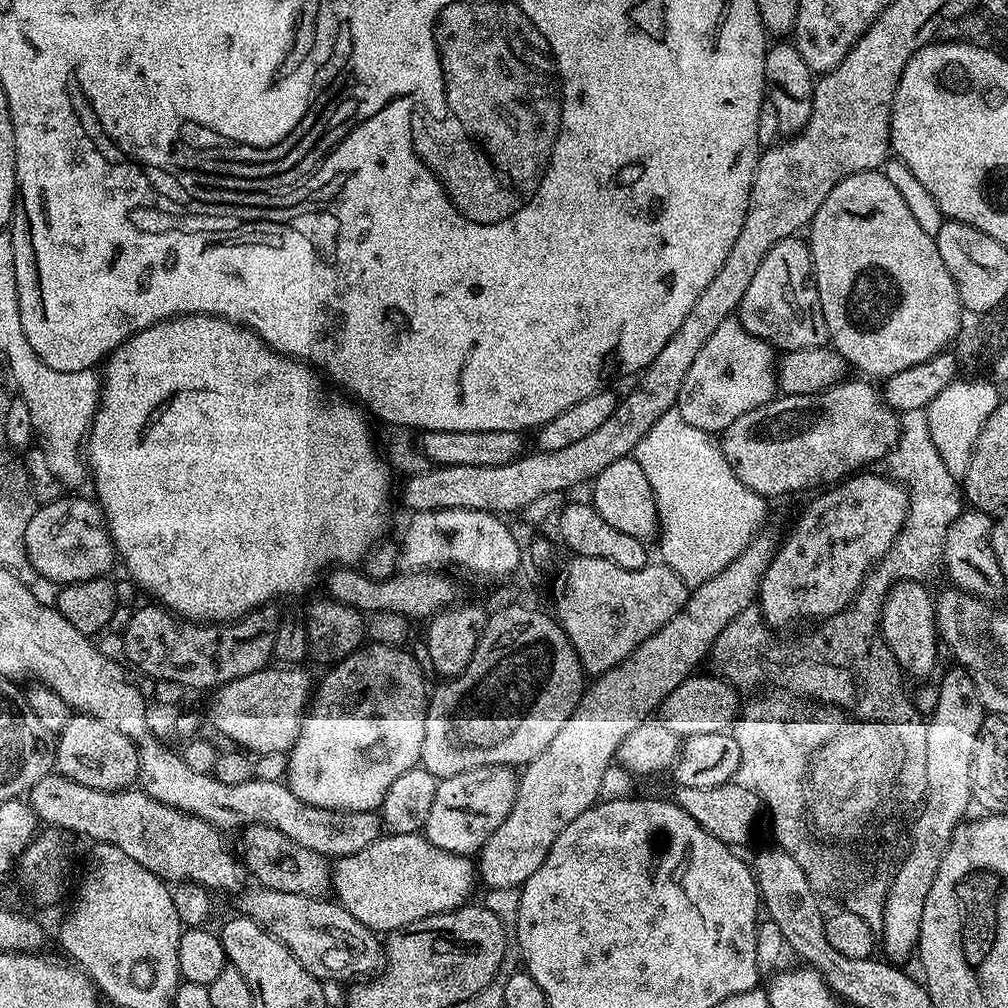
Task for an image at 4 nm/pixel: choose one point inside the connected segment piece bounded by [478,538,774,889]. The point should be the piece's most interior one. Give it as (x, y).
(564, 780)

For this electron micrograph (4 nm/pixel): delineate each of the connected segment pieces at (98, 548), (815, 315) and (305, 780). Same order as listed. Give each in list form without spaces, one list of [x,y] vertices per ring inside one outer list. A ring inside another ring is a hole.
[[[64,494],[59,500],[39,505],[29,515],[24,535],[24,552],[30,567],[41,581],[49,580],[55,586],[107,577],[112,563],[115,565],[118,560],[99,504],[74,495],[78,494]]]
[[[800,238],[783,240],[772,247],[766,258],[762,258],[762,266],[758,266],[754,279],[750,281],[750,287],[746,294],[742,294],[738,319],[751,336],[762,338],[776,350],[793,352],[803,348],[823,348],[829,343],[826,318],[822,314],[820,295],[812,274],[812,249],[805,241],[803,244]]]
[[[375,642],[369,643],[367,646],[361,646],[357,652],[351,652],[345,660],[329,667],[325,672],[328,673],[325,674],[324,681],[317,688],[315,685],[314,695],[311,697],[300,721],[300,733],[296,736],[296,740],[286,756],[286,759],[288,759],[287,786],[299,800],[315,808],[323,808],[329,812],[375,812],[383,805],[386,790],[390,790],[390,786],[394,786],[396,779],[402,778],[402,774],[406,774],[406,770],[420,764],[422,738],[424,737],[424,714],[426,711],[426,683],[422,678],[422,674],[419,673],[418,664],[412,657],[411,651],[400,646]]]

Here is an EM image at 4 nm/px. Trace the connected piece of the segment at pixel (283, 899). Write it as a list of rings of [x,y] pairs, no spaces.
[[[251,887],[241,894],[239,911],[258,926],[262,926],[266,934],[282,942],[282,946],[286,946],[286,950],[290,950],[290,954],[294,954],[294,958],[302,962],[311,976],[321,982],[351,981],[377,971],[382,960],[381,941],[376,941],[379,939],[370,934],[369,929],[364,928],[362,922],[358,922],[358,918],[354,918],[354,914],[347,912],[335,899]]]

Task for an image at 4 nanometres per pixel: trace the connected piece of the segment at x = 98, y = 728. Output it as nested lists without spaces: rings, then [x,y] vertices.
[[[73,714],[55,741],[54,768],[60,775],[103,792],[122,792],[137,783],[140,775],[140,751],[130,737],[118,734],[114,726],[106,726],[106,722],[93,716]]]

